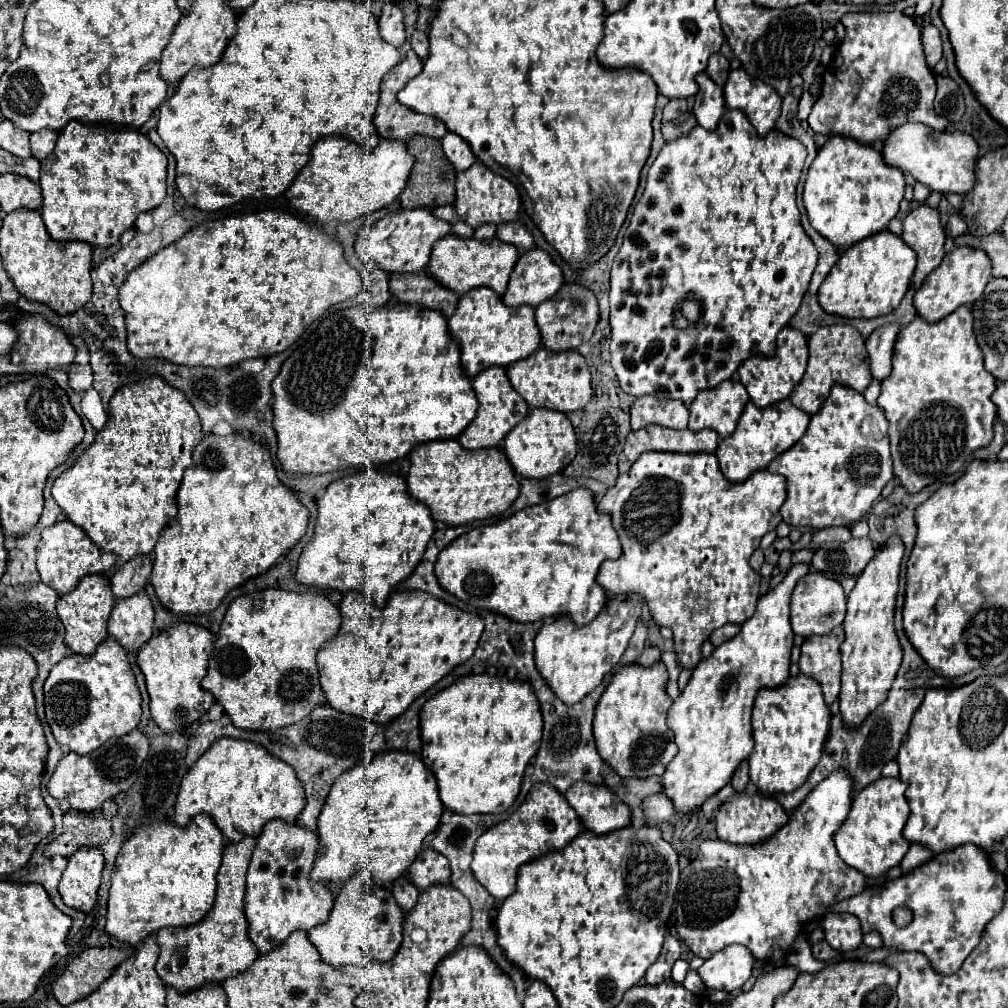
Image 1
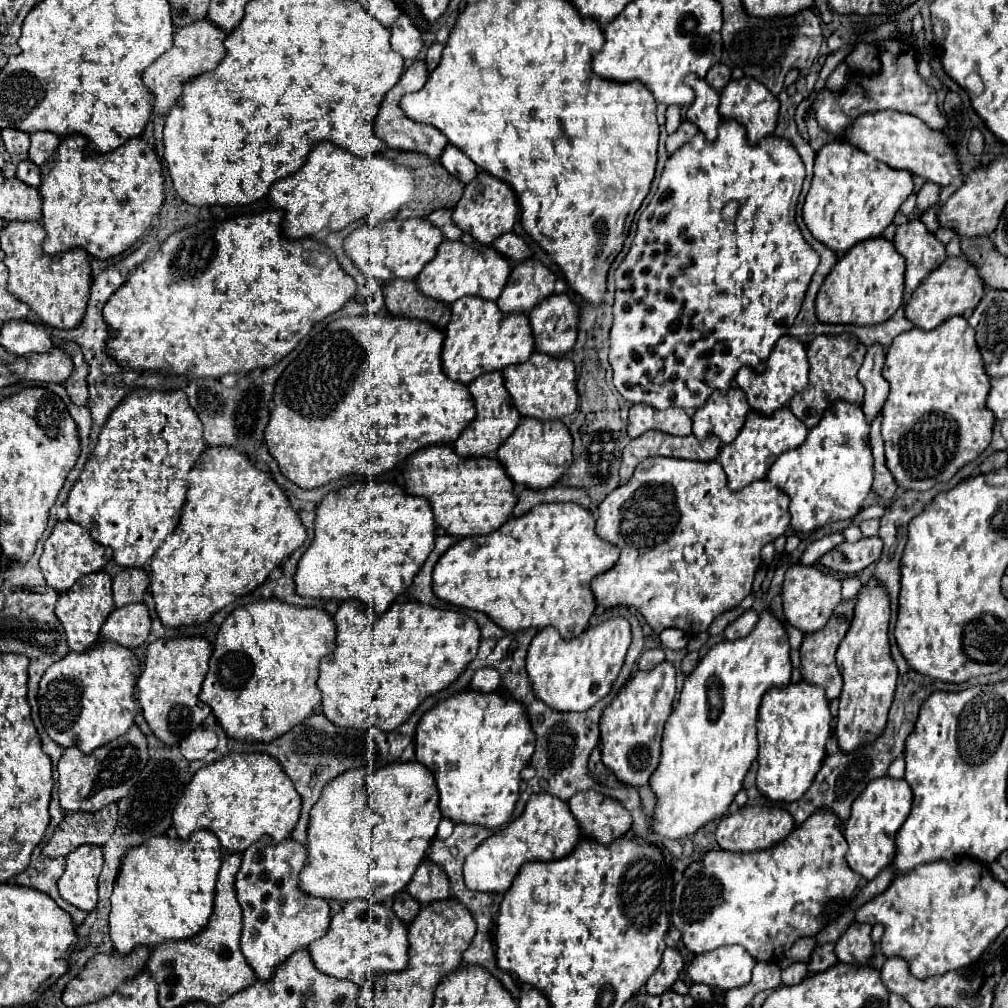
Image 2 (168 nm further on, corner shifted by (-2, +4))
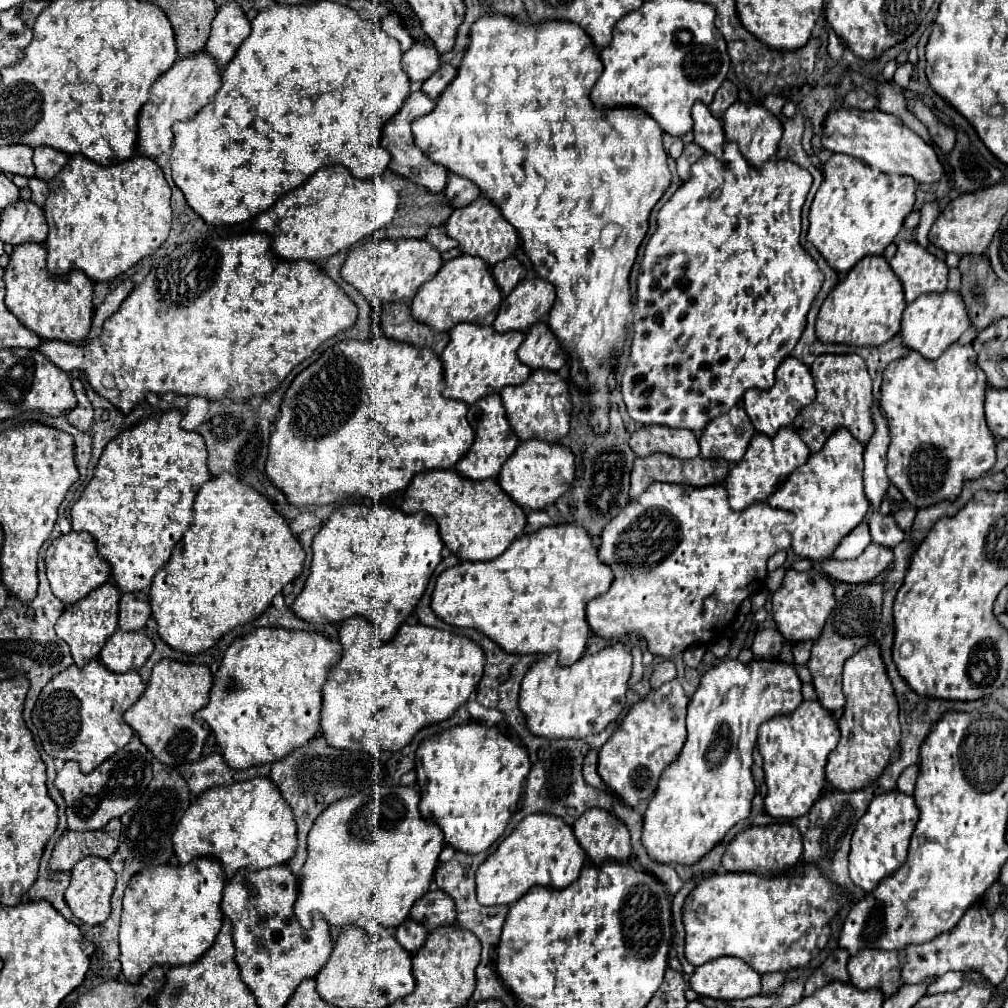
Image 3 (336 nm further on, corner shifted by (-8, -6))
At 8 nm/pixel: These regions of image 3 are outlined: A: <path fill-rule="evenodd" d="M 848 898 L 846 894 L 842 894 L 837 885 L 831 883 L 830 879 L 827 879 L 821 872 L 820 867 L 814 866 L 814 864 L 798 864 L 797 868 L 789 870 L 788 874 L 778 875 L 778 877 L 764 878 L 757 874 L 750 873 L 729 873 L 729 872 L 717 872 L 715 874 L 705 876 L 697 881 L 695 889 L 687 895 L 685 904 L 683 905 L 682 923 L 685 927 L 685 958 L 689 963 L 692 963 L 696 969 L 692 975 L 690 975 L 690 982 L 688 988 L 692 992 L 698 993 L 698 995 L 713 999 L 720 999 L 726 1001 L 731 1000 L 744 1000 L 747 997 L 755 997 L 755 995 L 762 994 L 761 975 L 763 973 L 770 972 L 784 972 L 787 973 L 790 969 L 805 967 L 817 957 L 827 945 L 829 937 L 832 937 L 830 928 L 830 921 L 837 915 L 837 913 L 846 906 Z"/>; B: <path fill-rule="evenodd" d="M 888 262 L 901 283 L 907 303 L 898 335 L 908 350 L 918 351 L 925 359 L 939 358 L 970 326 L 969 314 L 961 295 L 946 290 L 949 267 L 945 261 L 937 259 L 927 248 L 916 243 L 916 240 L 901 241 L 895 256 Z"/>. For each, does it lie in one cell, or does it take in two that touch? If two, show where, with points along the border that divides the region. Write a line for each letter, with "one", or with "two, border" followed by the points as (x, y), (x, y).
A: two, border (696, 968), (714, 958), (732, 955), (740, 958), (761, 974)
B: two, border (946, 290), (940, 293), (924, 293), (907, 303)

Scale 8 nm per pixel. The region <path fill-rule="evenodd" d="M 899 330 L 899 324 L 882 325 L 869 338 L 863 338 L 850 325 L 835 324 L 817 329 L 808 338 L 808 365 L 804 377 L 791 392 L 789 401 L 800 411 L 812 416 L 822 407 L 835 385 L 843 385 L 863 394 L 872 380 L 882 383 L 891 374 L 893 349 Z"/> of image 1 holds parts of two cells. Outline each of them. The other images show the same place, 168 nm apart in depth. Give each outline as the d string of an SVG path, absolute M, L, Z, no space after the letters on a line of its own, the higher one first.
M835 324L817 329L817 332L808 338L807 369L803 379L791 392L791 404L812 416L822 407L835 385L843 385L853 389L853 392L863 394L872 382L865 342L866 338L850 325Z
M887 324L876 329L866 338L866 353L869 354L870 376L879 384L887 379L892 370L893 349L900 330L899 324Z

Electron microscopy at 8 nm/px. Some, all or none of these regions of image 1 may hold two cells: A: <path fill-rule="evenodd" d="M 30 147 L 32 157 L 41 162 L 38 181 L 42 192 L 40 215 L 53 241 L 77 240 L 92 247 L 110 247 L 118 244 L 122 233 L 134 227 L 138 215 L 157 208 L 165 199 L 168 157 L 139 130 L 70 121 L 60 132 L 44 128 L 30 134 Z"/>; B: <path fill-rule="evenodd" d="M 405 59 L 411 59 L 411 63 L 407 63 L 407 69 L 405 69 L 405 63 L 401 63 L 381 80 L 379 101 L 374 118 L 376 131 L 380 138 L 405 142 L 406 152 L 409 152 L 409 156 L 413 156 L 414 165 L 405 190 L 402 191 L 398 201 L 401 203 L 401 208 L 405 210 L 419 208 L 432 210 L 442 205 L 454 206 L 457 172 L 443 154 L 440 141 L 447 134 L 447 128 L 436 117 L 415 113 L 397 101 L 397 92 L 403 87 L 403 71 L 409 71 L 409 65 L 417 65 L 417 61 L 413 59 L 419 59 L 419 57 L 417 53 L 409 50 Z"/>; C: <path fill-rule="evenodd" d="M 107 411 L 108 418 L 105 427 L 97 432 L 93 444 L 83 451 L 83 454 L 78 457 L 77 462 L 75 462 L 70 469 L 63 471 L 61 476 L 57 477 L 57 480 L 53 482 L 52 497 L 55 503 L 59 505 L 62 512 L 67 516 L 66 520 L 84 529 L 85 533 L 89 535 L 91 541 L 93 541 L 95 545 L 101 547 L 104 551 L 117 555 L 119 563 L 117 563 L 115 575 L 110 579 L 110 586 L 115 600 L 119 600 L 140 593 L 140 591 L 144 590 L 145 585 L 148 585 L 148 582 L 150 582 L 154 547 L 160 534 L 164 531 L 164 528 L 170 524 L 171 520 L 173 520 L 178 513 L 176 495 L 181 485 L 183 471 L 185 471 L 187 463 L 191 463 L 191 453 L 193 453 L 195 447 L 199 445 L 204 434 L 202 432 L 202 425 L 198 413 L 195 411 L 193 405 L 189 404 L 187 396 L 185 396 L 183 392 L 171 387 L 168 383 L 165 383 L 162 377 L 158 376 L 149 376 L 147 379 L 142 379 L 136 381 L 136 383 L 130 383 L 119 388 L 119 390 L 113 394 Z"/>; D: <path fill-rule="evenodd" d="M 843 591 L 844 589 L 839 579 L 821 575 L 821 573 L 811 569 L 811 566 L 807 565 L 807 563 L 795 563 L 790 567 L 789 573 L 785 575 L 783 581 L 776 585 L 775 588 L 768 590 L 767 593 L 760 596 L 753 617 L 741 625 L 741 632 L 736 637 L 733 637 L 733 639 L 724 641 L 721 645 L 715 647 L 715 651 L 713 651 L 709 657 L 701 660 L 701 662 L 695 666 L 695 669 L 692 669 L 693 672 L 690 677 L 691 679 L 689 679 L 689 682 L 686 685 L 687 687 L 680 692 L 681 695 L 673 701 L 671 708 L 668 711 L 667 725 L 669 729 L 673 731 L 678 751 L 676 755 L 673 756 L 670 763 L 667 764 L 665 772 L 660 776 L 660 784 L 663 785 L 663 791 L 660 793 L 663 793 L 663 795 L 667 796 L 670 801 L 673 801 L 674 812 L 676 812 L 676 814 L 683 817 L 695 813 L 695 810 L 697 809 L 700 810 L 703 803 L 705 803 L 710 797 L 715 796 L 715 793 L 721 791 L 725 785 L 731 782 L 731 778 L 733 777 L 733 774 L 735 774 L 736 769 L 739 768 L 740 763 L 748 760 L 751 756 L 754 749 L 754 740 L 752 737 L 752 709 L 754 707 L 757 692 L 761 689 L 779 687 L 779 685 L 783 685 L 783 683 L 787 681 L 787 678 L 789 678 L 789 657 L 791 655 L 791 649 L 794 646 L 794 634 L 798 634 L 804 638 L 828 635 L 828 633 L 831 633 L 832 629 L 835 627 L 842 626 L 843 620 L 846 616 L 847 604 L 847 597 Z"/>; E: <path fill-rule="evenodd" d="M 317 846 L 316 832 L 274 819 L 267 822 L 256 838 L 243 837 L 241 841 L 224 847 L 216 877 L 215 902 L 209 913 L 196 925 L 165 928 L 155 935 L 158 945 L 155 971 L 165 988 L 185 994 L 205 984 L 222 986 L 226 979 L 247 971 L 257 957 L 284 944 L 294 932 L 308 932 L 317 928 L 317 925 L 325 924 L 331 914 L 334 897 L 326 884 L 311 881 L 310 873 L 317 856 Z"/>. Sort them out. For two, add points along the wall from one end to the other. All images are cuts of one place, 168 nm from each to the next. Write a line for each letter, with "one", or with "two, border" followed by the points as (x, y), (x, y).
A: two, border (58, 132), (53, 149), (41, 163)
B: two, border (439, 140), (426, 135), (413, 135), (405, 142)
C: two, border (151, 555), (149, 553), (142, 554), (126, 561), (119, 561)
D: two, border (811, 570), (794, 585), (790, 594), (789, 622), (794, 633)
E: two, border (255, 838), (245, 874), (243, 912), (246, 935), (260, 955)

